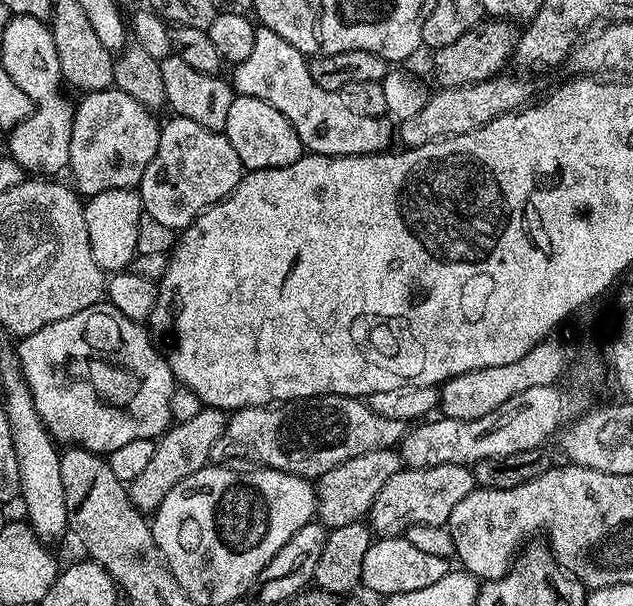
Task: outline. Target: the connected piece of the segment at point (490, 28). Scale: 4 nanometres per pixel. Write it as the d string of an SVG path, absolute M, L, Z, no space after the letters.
M484 19L479 21L461 39L449 43L449 47L434 50L435 77L442 88L452 89L462 85L481 83L490 77L500 76L503 69L514 58L515 44L519 42L520 30L506 19Z

